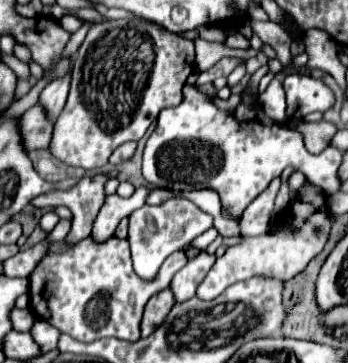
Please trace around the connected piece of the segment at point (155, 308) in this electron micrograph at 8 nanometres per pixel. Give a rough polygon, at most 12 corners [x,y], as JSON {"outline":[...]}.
{"outline":[[170,288],[152,296],[142,318],[150,336],[174,306]]}

